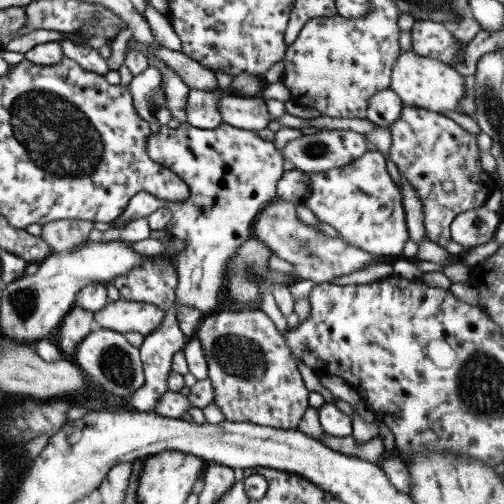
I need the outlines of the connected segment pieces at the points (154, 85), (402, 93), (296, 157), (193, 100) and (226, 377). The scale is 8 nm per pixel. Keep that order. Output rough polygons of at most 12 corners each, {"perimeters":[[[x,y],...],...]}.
{"perimeters":[[[150,66],[127,88],[138,117],[162,127],[173,117],[160,70]],[[414,51],[400,54],[390,89],[404,106],[456,112],[468,80]],[[358,132],[289,141],[281,154],[305,173],[340,168],[367,151]],[[190,88],[186,123],[213,130],[222,124],[220,97],[231,91]],[[262,309],[196,336],[227,421],[297,428],[309,391]]]}

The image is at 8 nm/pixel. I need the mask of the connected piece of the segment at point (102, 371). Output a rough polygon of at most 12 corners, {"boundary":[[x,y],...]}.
{"boundary":[[95,327],[75,362],[99,386],[128,398],[145,381],[139,348]]}

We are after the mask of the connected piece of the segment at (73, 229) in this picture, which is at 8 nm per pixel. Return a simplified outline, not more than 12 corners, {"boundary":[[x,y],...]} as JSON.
{"boundary":[[62,219],[43,224],[52,252],[86,242],[93,222]]}

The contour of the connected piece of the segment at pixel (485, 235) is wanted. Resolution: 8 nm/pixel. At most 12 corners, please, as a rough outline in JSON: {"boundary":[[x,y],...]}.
{"boundary":[[484,205],[451,222],[451,239],[468,250],[494,239],[502,219]]}

